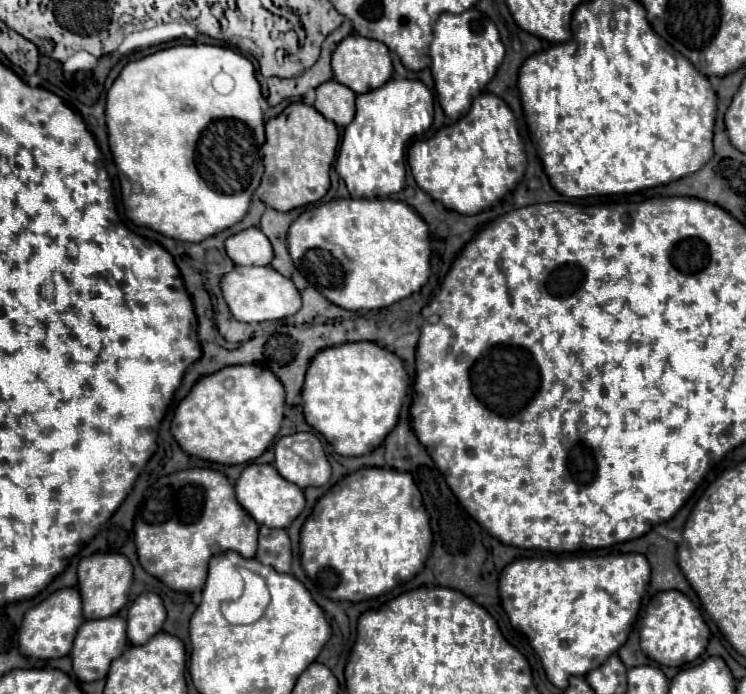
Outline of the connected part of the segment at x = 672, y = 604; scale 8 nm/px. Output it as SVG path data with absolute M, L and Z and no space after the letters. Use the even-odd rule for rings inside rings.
M678 590L658 592L646 606L642 628L640 628L640 646L642 652L658 664L664 666L682 666L694 662L706 648L710 638L710 628L704 622L700 610L690 602L690 598Z

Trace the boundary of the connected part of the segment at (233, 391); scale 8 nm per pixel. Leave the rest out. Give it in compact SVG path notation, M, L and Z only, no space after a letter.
M238 364L200 378L178 404L170 432L180 448L202 460L244 464L258 458L276 438L284 418L284 386L264 366Z

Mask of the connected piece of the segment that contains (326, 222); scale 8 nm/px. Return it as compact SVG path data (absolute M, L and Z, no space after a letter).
M340 198L302 212L288 230L288 250L304 278L332 304L346 310L386 308L418 292L432 274L426 222L412 206L390 198Z

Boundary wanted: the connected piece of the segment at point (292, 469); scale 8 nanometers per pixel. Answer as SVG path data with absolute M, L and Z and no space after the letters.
M298 432L276 442L276 470L300 488L322 486L330 478L330 464L316 434Z

